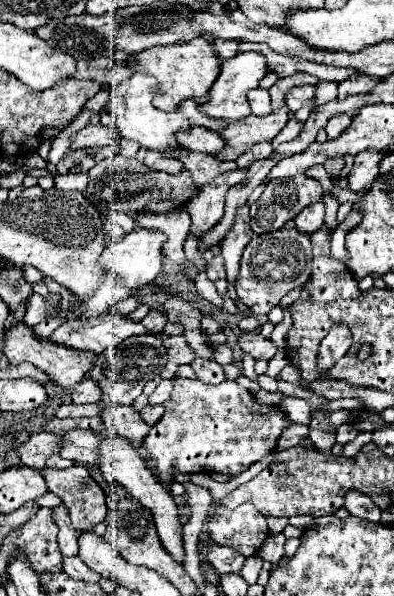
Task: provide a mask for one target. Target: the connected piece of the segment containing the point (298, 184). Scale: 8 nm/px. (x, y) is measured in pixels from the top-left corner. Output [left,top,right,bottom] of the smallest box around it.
[251,173,323,235]

